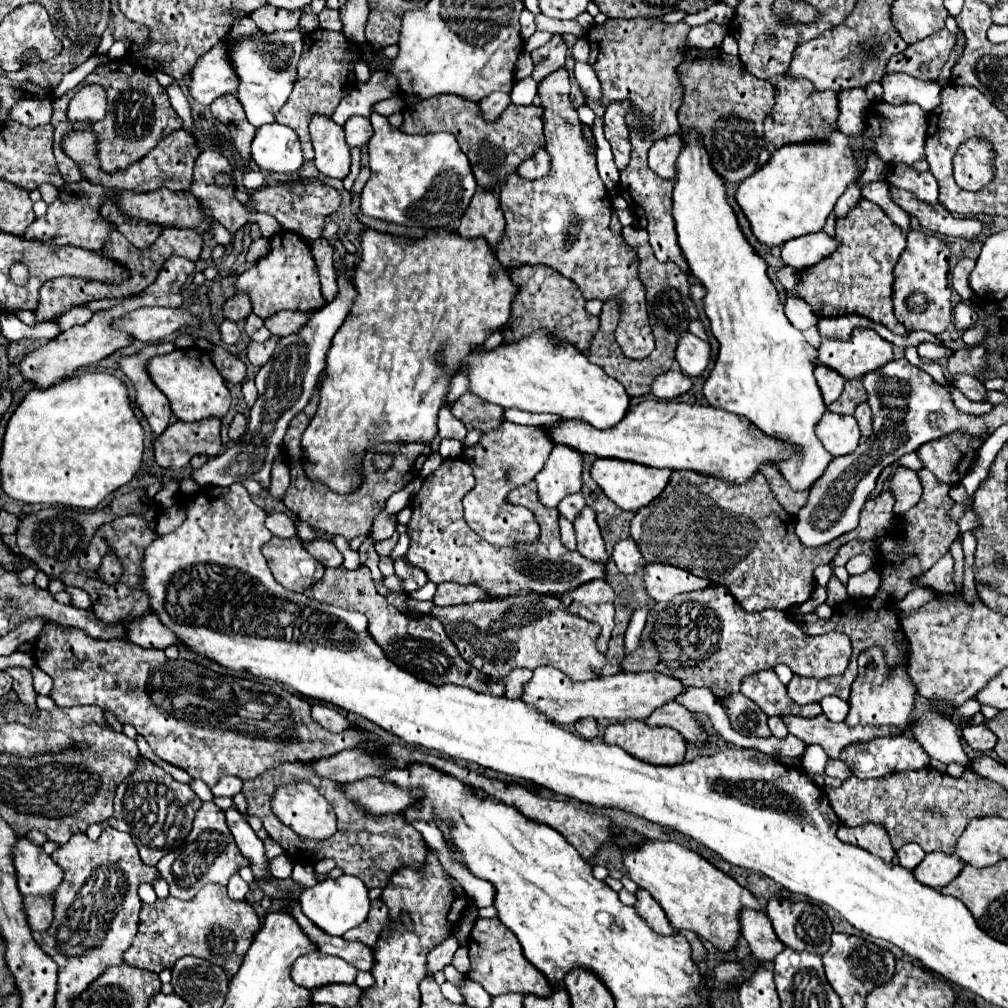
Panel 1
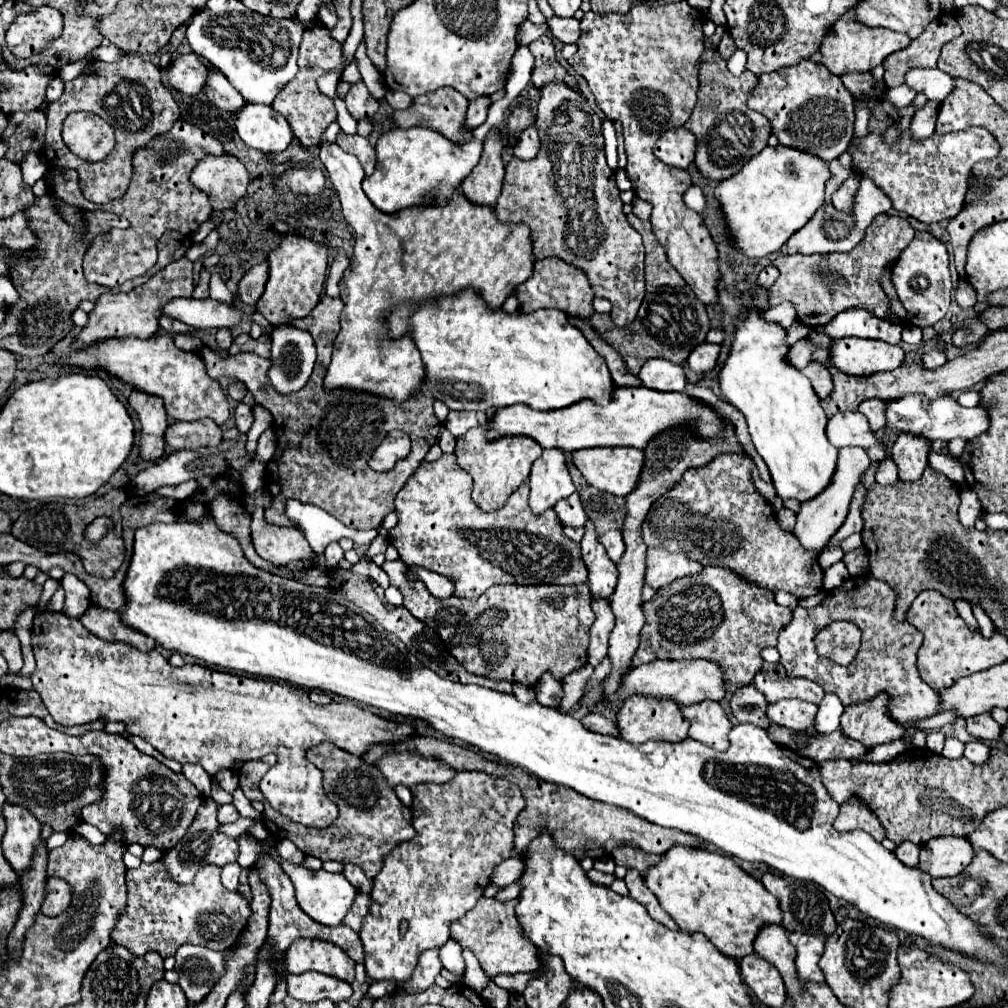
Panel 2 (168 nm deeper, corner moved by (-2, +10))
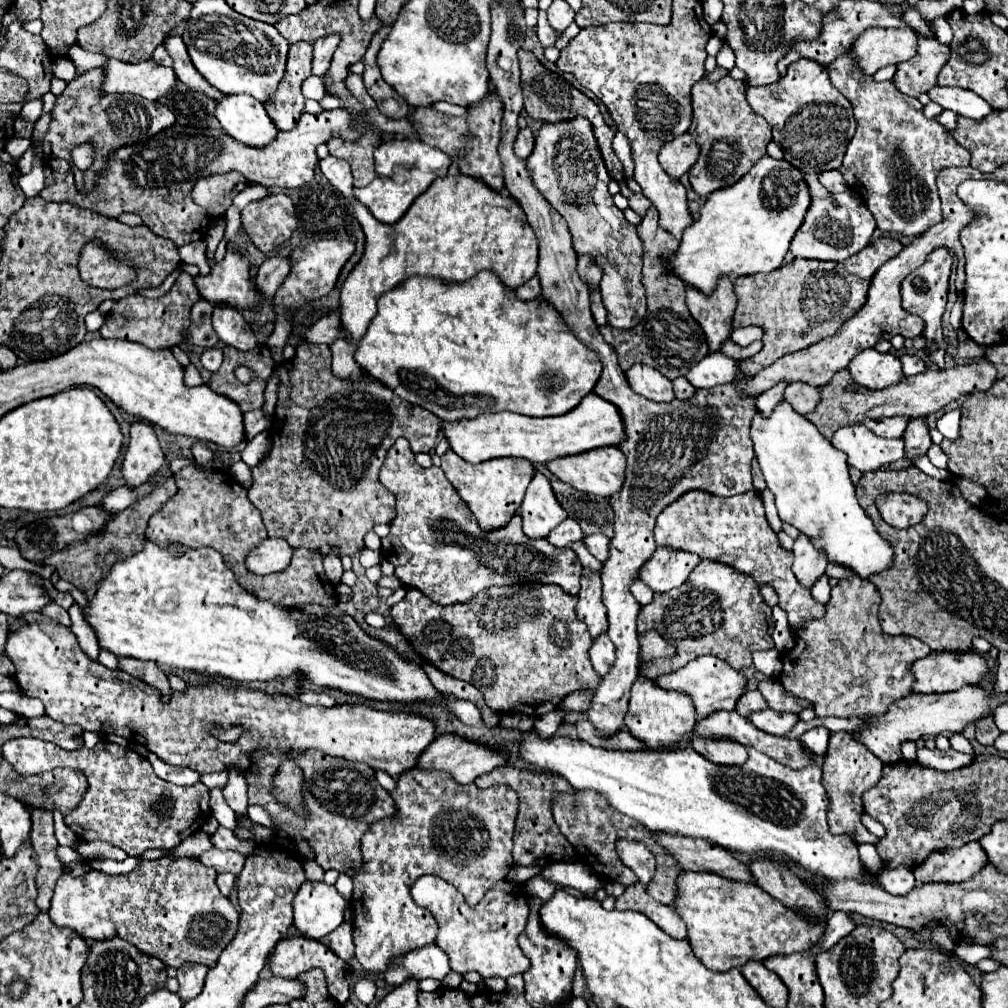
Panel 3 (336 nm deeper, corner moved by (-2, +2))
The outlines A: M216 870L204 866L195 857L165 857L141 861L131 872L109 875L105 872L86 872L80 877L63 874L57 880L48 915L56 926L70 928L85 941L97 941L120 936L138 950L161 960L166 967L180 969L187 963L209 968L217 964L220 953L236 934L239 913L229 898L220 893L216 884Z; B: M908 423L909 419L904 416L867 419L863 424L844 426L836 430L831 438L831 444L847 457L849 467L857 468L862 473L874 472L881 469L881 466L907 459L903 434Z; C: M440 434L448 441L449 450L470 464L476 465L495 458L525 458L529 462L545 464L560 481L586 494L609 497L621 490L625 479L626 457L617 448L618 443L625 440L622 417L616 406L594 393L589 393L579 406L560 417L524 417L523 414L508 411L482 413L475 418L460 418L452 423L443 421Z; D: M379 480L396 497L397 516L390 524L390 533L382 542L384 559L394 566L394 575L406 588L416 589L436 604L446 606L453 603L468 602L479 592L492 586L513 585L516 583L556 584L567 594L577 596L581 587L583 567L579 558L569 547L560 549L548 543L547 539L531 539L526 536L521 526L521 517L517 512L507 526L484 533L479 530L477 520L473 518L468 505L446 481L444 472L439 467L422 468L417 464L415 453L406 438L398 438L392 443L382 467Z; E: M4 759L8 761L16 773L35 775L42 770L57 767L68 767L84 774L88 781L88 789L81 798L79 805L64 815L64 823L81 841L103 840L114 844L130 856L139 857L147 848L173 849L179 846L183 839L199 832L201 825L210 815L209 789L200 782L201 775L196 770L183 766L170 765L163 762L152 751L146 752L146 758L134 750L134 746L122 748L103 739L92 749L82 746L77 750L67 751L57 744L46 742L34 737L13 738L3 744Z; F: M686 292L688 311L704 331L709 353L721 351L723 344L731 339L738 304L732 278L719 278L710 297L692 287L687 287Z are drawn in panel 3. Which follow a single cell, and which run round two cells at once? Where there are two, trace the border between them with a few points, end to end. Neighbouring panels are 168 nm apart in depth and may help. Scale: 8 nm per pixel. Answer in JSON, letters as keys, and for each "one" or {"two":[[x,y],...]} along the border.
{"A":"one","B":{"two":[[863,425],[882,437],[902,439]]},"C":{"two":[[616,447],[613,445],[601,445],[579,453],[562,455],[544,463]]},"D":"one","E":{"two":[[146,757],[157,777],[180,786],[191,785],[198,781]]},"F":"one"}

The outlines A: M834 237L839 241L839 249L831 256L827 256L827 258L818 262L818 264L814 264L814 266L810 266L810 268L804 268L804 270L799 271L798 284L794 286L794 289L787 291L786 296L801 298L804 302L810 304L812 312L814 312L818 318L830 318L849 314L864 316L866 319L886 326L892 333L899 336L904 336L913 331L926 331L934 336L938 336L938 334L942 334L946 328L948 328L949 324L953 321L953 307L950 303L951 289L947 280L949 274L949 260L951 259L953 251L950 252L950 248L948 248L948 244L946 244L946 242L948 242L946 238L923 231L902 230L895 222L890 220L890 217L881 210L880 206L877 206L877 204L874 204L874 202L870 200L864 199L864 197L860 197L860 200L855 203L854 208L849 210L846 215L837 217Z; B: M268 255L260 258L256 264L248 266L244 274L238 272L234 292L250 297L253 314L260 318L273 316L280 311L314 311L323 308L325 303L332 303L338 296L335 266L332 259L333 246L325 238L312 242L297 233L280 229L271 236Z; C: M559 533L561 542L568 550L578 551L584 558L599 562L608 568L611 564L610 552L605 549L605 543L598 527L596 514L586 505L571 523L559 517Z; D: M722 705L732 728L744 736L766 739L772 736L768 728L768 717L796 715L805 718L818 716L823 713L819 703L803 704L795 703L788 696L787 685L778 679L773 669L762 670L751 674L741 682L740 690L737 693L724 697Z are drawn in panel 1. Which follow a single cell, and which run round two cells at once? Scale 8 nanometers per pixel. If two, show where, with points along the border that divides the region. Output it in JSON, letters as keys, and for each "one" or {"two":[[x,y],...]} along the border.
{"A":{"two":[[907,231],[906,247],[895,263],[892,284],[893,315],[905,327],[907,332]]},"B":{"two":[[308,241],[307,244],[317,269],[321,296],[325,302]]},"C":{"two":[[573,523],[576,537],[577,550]]},"D":{"two":[[739,692],[749,697],[769,716]]}}

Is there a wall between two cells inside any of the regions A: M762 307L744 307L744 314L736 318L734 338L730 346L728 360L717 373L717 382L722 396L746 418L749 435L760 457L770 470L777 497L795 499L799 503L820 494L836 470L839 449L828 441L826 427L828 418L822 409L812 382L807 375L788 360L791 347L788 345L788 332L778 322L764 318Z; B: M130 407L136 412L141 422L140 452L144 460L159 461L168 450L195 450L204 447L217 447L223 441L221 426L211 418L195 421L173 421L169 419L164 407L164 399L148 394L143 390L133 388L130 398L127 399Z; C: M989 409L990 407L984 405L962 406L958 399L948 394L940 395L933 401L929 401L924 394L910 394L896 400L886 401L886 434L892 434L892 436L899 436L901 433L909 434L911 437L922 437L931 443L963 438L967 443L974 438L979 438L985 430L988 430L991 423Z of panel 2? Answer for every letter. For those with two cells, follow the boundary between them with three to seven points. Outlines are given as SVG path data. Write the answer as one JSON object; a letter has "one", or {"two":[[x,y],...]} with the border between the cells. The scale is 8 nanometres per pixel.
{"A":"one","B":{"two":[[170,420],[163,434],[163,439],[168,449]]},"C":"one"}

